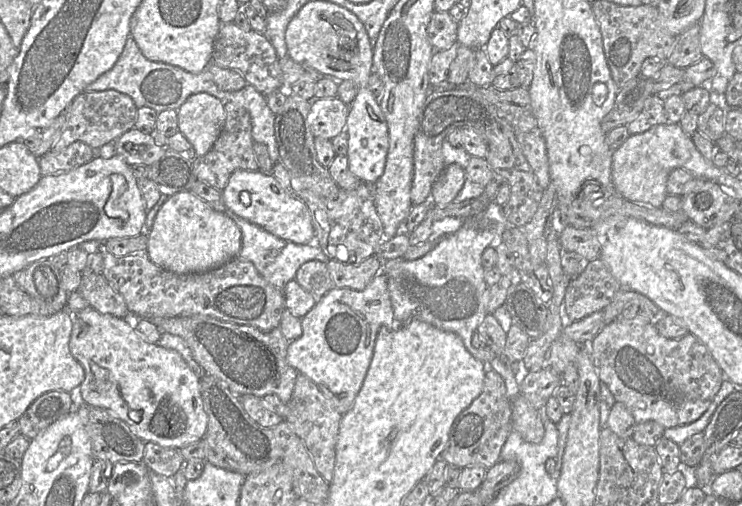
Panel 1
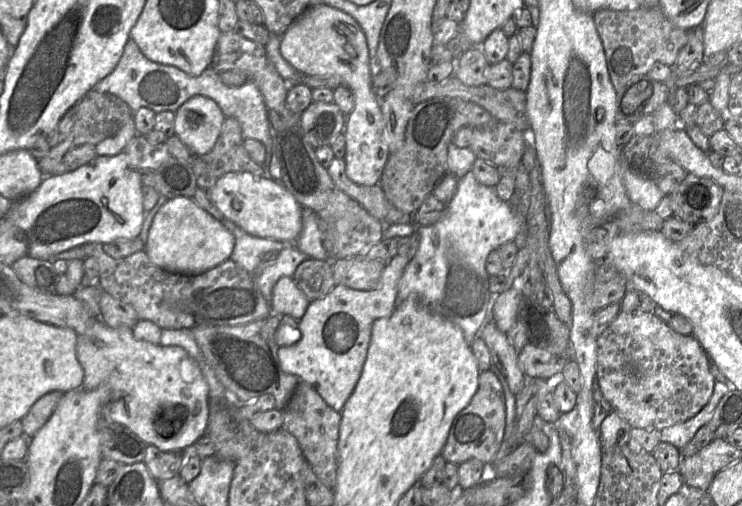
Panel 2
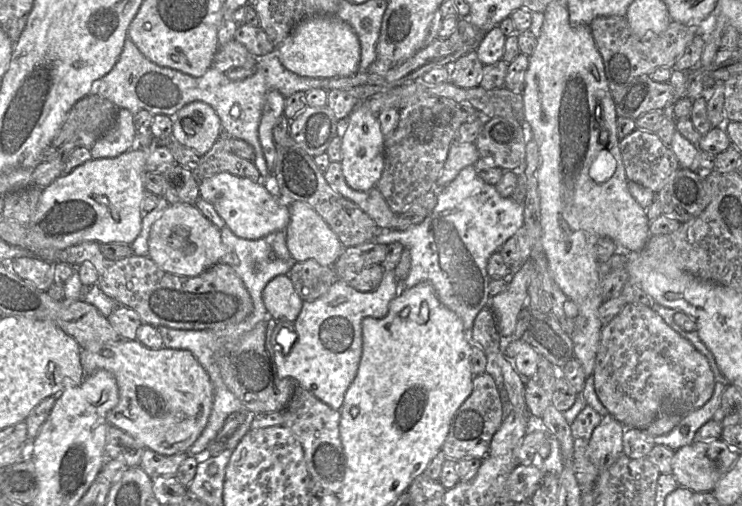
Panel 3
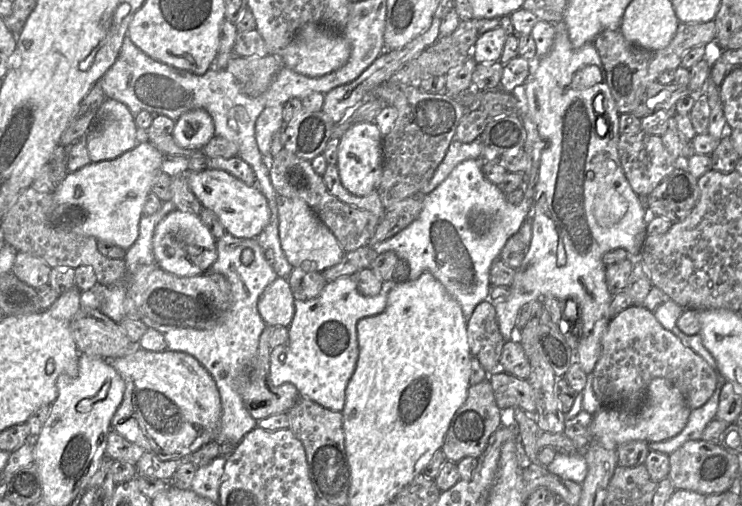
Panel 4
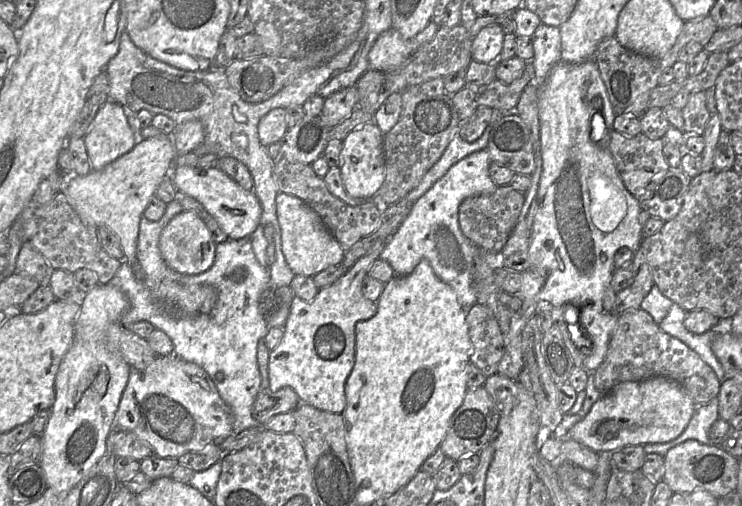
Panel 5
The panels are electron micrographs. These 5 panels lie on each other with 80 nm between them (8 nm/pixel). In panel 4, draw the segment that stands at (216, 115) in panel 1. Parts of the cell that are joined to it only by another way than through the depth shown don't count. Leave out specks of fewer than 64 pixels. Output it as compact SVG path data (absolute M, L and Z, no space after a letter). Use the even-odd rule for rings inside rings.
M205 109L190 110L175 120L172 136L181 148L201 150L215 136L214 121Z

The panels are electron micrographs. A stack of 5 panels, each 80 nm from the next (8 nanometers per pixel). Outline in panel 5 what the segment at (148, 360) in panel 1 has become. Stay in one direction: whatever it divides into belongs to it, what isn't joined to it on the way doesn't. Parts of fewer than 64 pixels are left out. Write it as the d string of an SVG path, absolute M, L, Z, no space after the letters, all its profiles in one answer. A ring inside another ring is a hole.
M173 353L158 356L144 370L131 369L115 415L114 429L134 433L161 458L177 459L209 444L220 445L233 434L233 416L208 373Z

